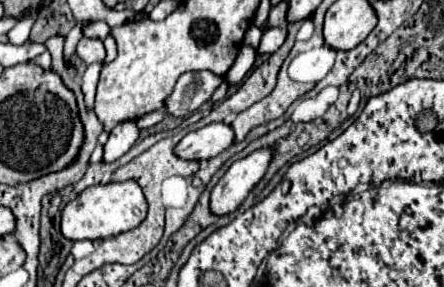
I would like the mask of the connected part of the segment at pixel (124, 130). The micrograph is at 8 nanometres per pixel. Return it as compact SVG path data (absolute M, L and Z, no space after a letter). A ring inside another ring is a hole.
M125 121L119 123L111 133L109 133L109 141L105 143L105 155L103 161L111 163L115 159L119 159L121 155L125 155L135 141L139 139L139 127L135 121Z

